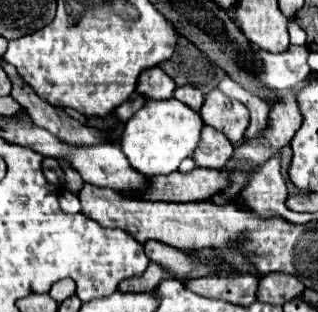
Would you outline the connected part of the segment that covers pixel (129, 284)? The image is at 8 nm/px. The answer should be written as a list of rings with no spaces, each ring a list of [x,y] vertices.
[[[150,261],[148,267],[146,267],[146,271],[144,271],[142,275],[124,279],[124,281],[118,285],[118,289],[120,289],[120,291],[152,291],[152,289],[156,289],[156,287],[160,285],[160,281],[164,281],[164,279],[168,279],[168,277],[176,277],[176,275],[174,275],[170,269],[162,267],[160,263]]]

